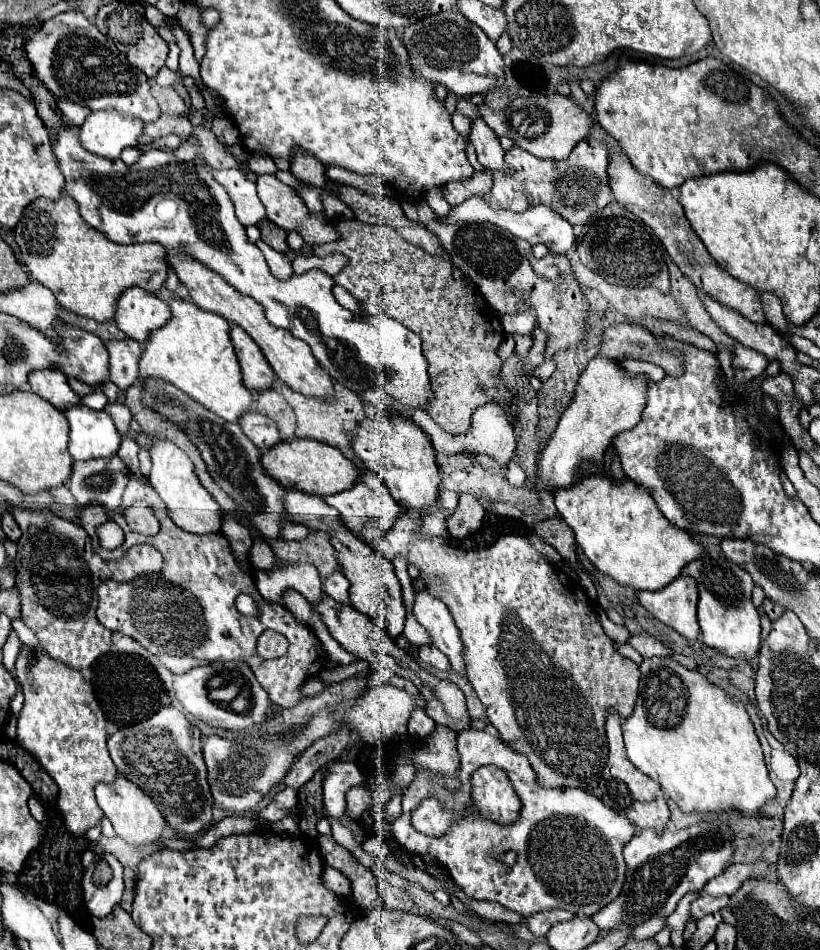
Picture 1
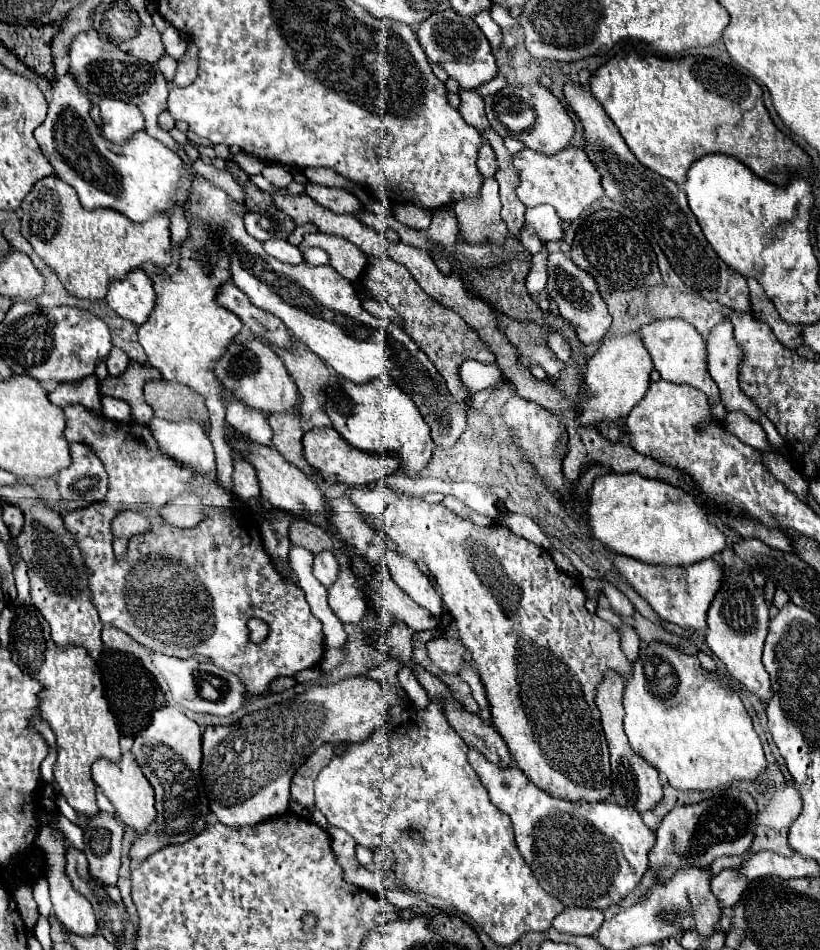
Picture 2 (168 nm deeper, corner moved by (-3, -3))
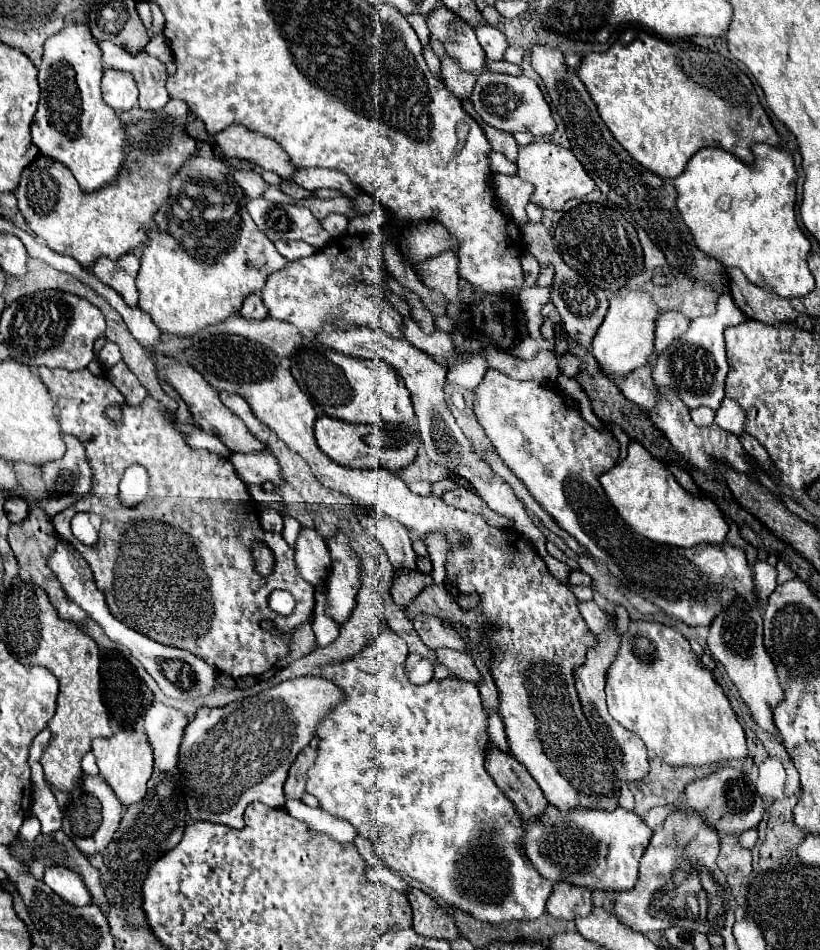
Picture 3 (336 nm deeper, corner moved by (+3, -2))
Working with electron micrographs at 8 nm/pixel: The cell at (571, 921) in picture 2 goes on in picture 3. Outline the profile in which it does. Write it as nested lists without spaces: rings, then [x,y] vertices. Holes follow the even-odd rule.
[[[557,881],[551,897],[547,899],[547,911],[557,919],[567,921],[573,921],[577,915],[589,915],[591,907],[591,891],[579,889],[577,885],[567,885],[565,881]]]

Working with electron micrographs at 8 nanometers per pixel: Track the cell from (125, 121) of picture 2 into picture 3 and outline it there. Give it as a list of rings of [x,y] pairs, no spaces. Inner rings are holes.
[[[105,69],[101,79],[101,91],[107,105],[111,105],[115,111],[133,109],[137,107],[137,85],[131,73],[117,71],[117,69]]]

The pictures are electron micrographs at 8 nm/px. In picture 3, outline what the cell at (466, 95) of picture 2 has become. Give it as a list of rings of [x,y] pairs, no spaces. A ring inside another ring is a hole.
[[[445,53],[441,59],[441,75],[447,83],[447,89],[451,89],[451,93],[455,93],[459,99],[471,97],[471,89],[475,85],[477,73],[463,73],[457,61]]]

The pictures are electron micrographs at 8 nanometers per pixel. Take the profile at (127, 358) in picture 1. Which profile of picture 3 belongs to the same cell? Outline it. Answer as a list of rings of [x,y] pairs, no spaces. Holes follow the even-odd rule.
[[[107,341],[105,347],[97,353],[97,359],[101,361],[101,365],[103,365],[105,369],[111,369],[115,363],[121,361],[121,351],[119,351],[119,347],[117,347],[115,343]]]

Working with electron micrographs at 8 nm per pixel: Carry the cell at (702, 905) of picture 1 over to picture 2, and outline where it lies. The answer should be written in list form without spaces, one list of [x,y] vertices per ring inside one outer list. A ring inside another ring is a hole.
[[[723,870],[721,874],[717,874],[713,880],[711,880],[711,890],[713,890],[713,896],[717,896],[719,900],[719,906],[725,910],[725,908],[733,908],[741,896],[741,892],[745,890],[747,882],[743,878],[737,876],[735,870]]]

